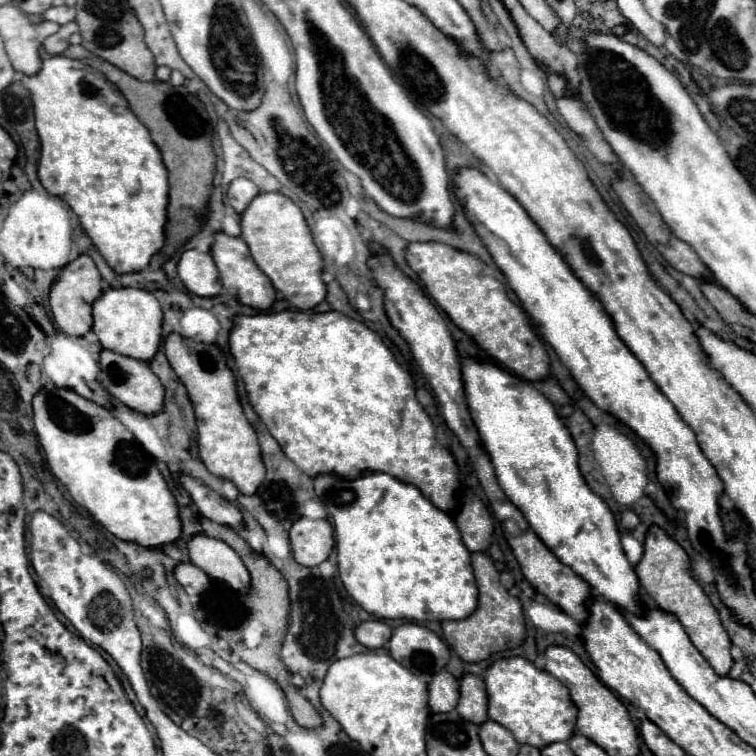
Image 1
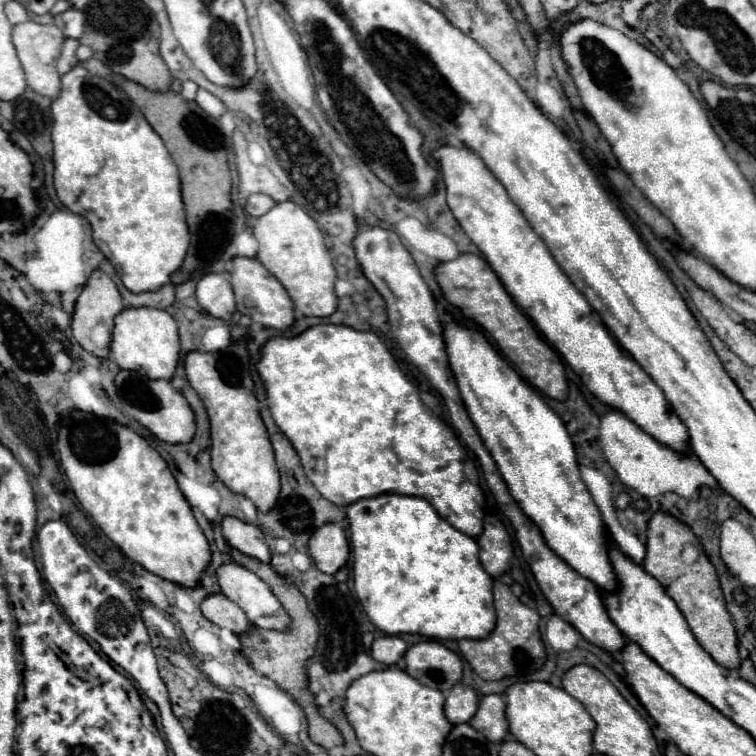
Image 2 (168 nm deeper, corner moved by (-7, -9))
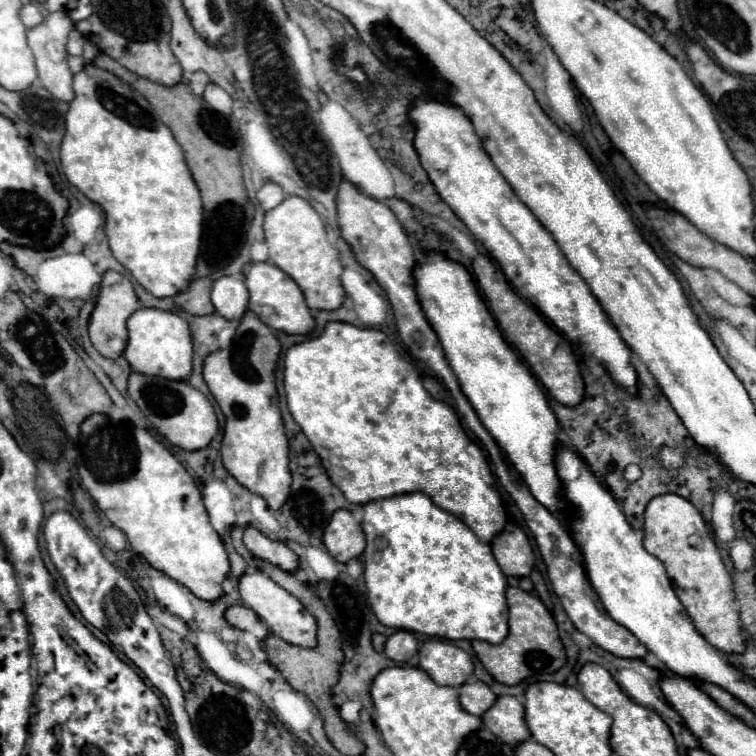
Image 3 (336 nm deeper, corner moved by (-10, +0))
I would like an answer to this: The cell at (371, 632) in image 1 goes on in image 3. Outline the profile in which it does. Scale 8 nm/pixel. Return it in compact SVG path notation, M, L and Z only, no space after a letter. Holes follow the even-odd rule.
M398 630L392 636L388 636L386 646L384 646L384 654L392 658L394 662L406 662L416 652L418 652L418 642L414 634L406 630Z

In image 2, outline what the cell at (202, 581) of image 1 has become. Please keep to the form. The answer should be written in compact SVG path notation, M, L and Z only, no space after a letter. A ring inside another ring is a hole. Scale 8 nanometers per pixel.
M223 593L217 595L209 595L203 603L201 603L201 611L203 615L215 623L217 627L225 627L235 631L237 635L249 631L251 623L247 621L245 613L241 611L241 607L237 607L233 601L229 601Z

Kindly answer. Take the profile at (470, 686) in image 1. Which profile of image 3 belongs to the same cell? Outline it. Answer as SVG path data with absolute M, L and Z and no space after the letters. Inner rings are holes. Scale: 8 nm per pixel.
M498 696L496 702L482 714L482 724L510 746L518 746L530 738L524 722L524 704L514 696Z

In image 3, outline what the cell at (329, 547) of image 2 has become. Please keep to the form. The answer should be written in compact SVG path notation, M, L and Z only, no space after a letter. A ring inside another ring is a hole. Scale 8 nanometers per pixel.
M348 510L332 514L324 530L324 546L336 562L348 562L364 552L364 532Z

